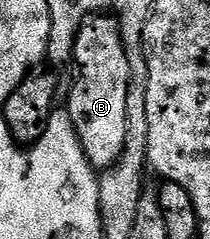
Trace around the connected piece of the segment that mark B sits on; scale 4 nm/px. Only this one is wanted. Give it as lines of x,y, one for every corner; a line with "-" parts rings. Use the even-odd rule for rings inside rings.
95,16
83,24
76,36
73,65
79,66
78,79
66,98
64,109
76,128
84,156
88,156
95,171
101,172
120,160
124,140
128,137
130,65
117,17

